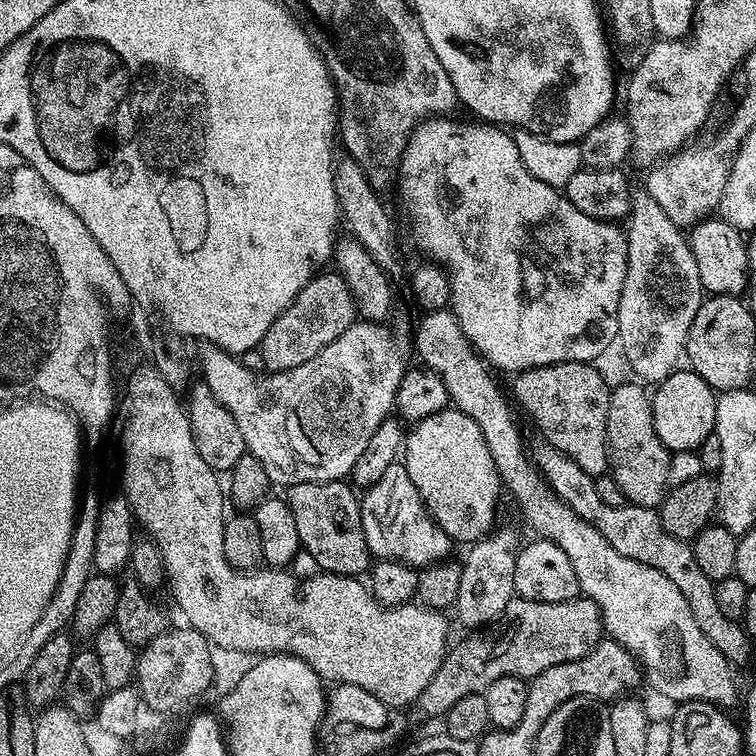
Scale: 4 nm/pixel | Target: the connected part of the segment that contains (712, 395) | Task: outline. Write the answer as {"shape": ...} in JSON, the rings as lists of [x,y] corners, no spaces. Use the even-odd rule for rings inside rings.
{"shape":[[[677,370],[671,372],[665,380],[655,385],[656,392],[651,393],[652,417],[654,418],[654,430],[658,430],[658,438],[673,452],[694,452],[699,450],[706,442],[706,438],[713,435],[716,430],[716,398],[717,393],[711,388],[698,373],[691,370]]]}

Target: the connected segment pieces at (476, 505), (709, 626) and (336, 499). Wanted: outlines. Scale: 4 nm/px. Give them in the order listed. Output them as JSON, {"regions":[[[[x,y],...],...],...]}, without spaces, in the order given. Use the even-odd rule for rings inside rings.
{"regions":[[[[449,406],[415,421],[404,438],[402,463],[410,482],[414,482],[414,490],[453,542],[475,542],[493,531],[502,483],[474,418]]],[[[537,442],[533,448],[531,445],[530,457],[548,489],[574,510],[574,513],[592,523],[620,555],[646,566],[654,566],[654,570],[662,570],[662,574],[666,574],[666,578],[670,578],[670,582],[674,582],[674,586],[682,590],[686,602],[690,602],[690,614],[694,614],[694,622],[698,622],[702,634],[706,634],[706,638],[714,642],[714,646],[726,657],[729,664],[739,666],[751,658],[754,640],[744,631],[741,621],[731,620],[726,618],[726,614],[722,614],[718,607],[718,598],[714,598],[715,583],[706,578],[698,562],[694,562],[691,543],[667,533],[656,508],[643,508],[627,502],[620,508],[606,506],[606,502],[598,498],[595,479],[554,446]]],[[[344,480],[302,482],[287,485],[286,492],[294,523],[298,526],[301,549],[309,551],[325,573],[363,577],[370,568],[370,553],[362,530],[360,500],[355,496],[353,485]]]]}

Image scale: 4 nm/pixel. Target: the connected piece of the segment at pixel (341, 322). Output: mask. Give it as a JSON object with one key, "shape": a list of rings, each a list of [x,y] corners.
{"shape":[[[337,272],[326,273],[315,275],[263,336],[258,354],[268,372],[285,372],[308,362],[357,321],[356,300],[348,283]]]}

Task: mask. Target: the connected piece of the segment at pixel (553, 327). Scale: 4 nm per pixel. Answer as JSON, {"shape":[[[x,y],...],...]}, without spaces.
{"shape":[[[429,118],[416,125],[412,137],[408,140],[404,156],[400,160],[398,184],[400,180],[400,200],[408,211],[408,220],[412,223],[412,240],[416,243],[417,250],[425,252],[428,255],[425,257],[429,261],[443,266],[448,273],[448,281],[452,284],[450,310],[456,315],[462,334],[493,369],[501,368],[504,372],[512,372],[511,374],[519,374],[531,368],[550,366],[558,362],[599,361],[599,356],[611,344],[617,343],[620,334],[618,302],[622,298],[628,269],[628,237],[625,229],[619,223],[595,220],[582,214],[582,210],[574,207],[563,191],[552,188],[530,174],[523,165],[511,131],[487,122],[459,124],[452,119],[456,118]]]}

